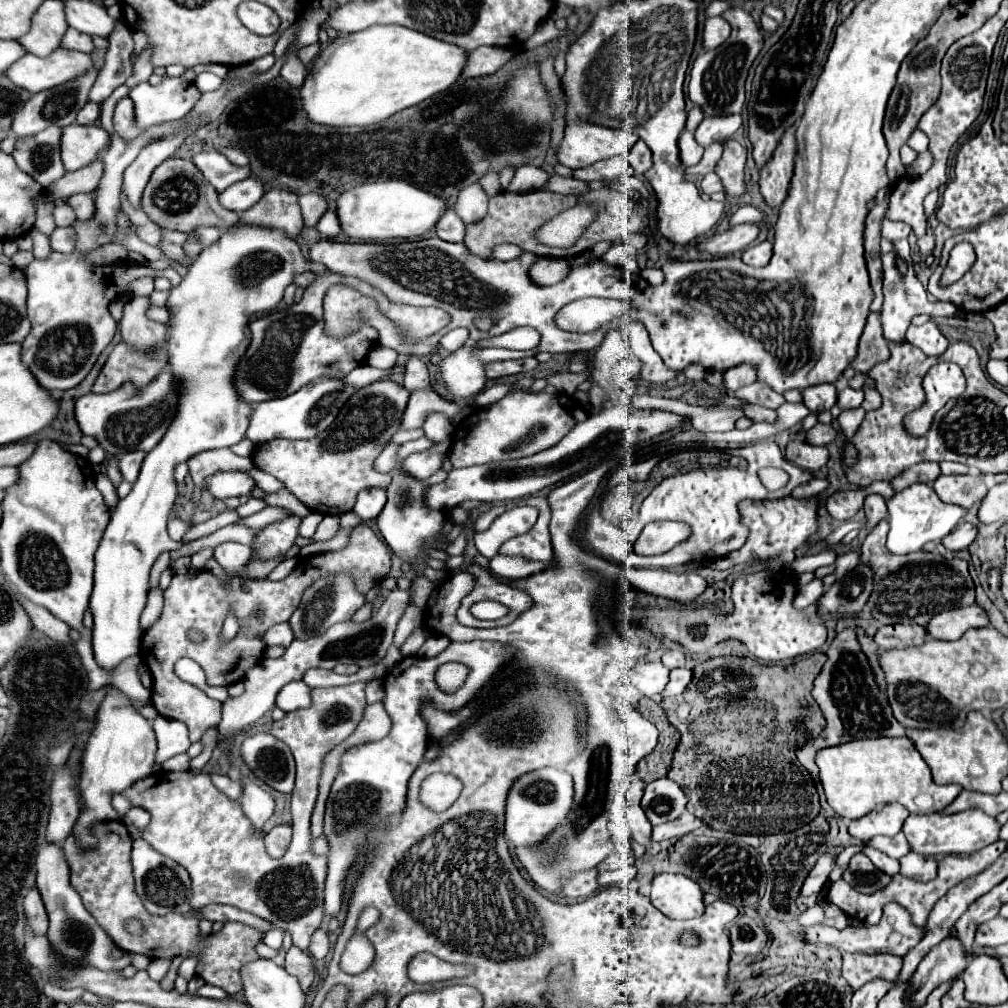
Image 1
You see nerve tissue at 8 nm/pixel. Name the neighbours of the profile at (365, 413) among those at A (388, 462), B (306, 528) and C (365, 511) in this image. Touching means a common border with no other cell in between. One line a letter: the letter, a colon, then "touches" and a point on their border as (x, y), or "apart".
A: touches (374, 461)
B: touches (317, 511)
C: touches (365, 488)

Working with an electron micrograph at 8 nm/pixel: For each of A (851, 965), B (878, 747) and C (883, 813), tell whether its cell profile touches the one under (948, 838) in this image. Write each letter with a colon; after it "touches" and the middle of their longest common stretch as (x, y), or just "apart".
A: apart
B: touches (925, 814)
C: touches (903, 822)

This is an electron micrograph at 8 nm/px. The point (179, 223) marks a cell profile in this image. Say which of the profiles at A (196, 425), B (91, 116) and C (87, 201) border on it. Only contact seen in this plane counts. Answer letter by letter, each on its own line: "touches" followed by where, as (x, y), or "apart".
A: touches (230, 226)
B: apart
C: apart

